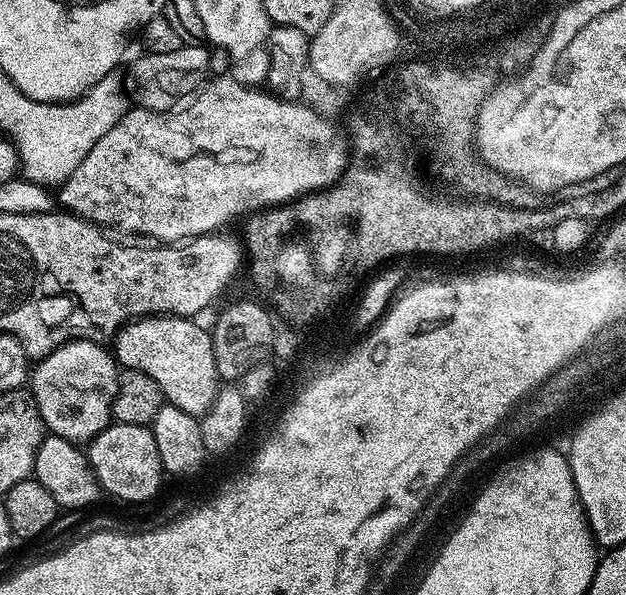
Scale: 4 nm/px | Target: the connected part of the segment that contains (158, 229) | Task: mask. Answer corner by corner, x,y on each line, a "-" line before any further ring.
212,78
189,101
177,108
169,110
127,109
126,115
119,120
116,128
111,128
105,136
100,136
100,140
96,140
92,144
92,152
88,152
88,156
84,156
84,160
80,160
80,168
76,168
76,172
72,172
72,176
68,176
68,180
62,183
56,194
61,205
63,202
66,205
63,207
69,213
76,214
80,218
85,218
87,222
95,223
103,228
115,226
116,229
127,230
130,234
147,234
150,237
147,239
157,240
162,244
181,244
189,239
198,238
201,234
213,234
221,231
225,227
222,225
232,221
233,218
240,217
239,219
241,219
243,216
261,212
269,207
280,206
284,202
293,202
294,199
303,195
324,190
328,186
333,186
342,177
342,173
350,161
351,147
348,145
347,135
342,130
338,131
329,117
318,114
305,101
290,101
277,97
265,89
263,89
264,91
249,90
248,87
241,86
234,78

